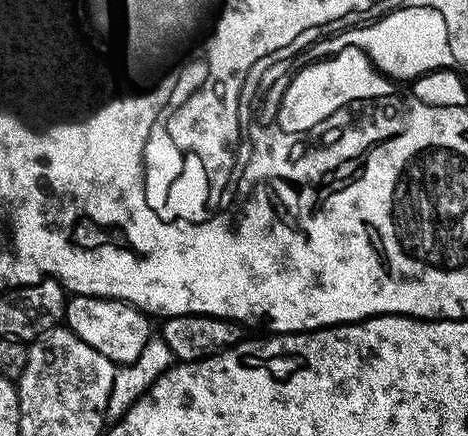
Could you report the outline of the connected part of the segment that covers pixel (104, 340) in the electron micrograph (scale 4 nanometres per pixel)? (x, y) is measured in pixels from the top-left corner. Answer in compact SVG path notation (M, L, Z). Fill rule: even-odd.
M71 295L66 301L65 327L69 328L76 338L88 342L92 350L100 350L104 358L108 358L115 366L136 362L141 352L152 338L150 332L151 317L125 304L123 300L110 300L107 296Z

